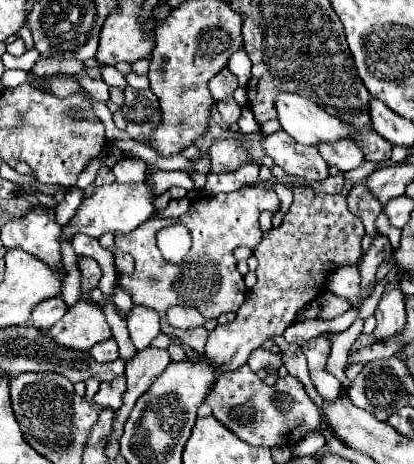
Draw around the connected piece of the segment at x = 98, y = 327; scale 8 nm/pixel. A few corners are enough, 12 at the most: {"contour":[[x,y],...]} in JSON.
{"contour":[[79,299],[47,331],[59,345],[87,351],[109,339],[99,303]]}

